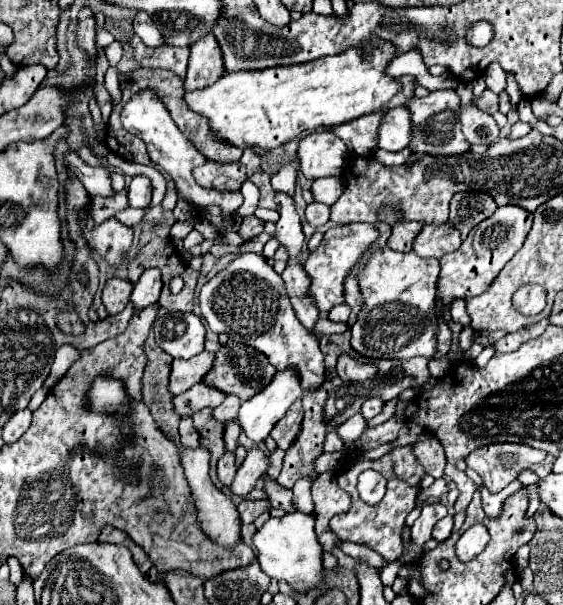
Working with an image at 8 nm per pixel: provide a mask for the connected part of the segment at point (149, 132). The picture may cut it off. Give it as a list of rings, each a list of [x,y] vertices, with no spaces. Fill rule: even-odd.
[[[143,89],[139,93],[135,93],[123,107],[121,111],[121,123],[123,127],[137,135],[139,139],[145,141],[149,157],[153,163],[157,163],[159,167],[163,167],[175,181],[179,197],[181,199],[189,199],[191,205],[195,207],[209,207],[209,205],[219,205],[223,209],[223,217],[231,217],[231,213],[241,207],[243,203],[243,195],[241,191],[217,191],[217,189],[203,189],[201,185],[197,185],[197,181],[193,179],[191,171],[199,165],[205,163],[205,157],[191,145],[191,141],[187,141],[183,137],[183,133],[177,129],[177,125],[173,123],[167,107],[163,105],[163,101],[151,91],[151,89]]]

